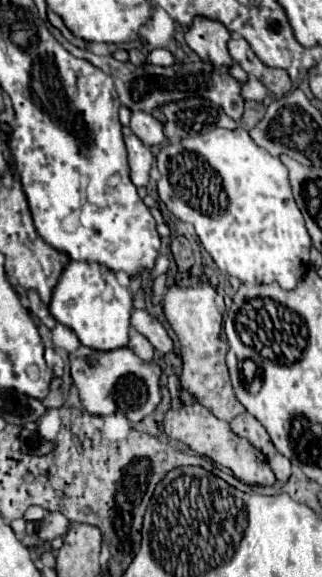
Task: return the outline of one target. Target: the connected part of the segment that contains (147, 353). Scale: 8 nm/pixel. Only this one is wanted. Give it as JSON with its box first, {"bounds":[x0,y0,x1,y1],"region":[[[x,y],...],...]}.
{"bounds":[129,329,155,361],"region":[[[131,329],[129,349],[131,349],[137,357],[141,357],[143,361],[151,361],[151,359],[153,359],[153,353],[155,353],[155,349],[153,349],[153,345],[147,341],[147,337],[143,337],[143,335],[137,333],[135,329]]]}

